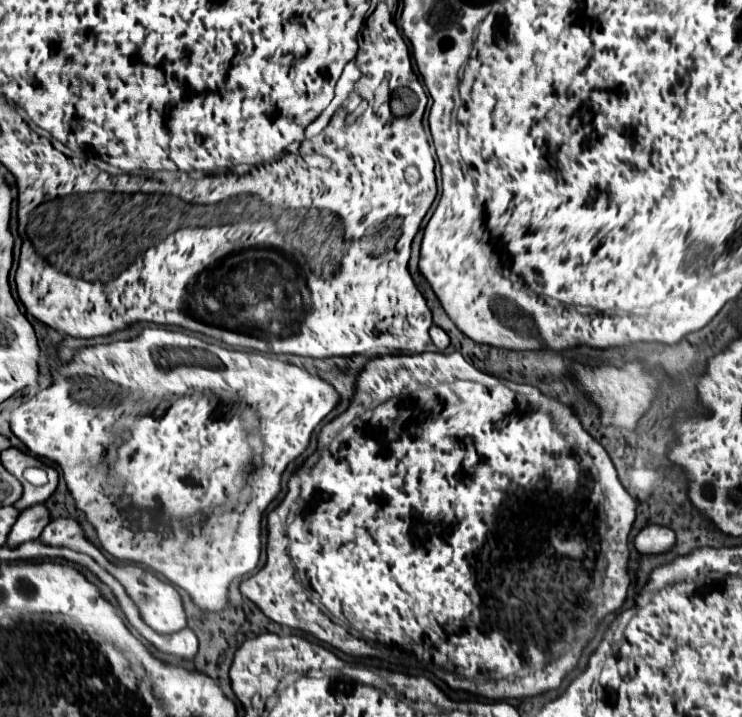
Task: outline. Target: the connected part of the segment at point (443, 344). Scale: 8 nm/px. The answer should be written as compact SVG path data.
M436 325L430 327L430 339L432 339L432 343L434 343L434 347L438 351L444 351L448 347L448 343L450 343L450 337L446 335L446 331L440 329L440 327L436 327Z

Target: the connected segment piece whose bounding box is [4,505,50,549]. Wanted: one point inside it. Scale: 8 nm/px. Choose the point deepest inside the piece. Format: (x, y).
(30, 522)

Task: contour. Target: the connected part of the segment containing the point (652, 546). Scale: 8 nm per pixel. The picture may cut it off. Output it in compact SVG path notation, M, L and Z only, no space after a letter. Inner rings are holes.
M646 525L634 537L634 547L640 553L664 553L672 545L674 545L674 531L664 525Z

